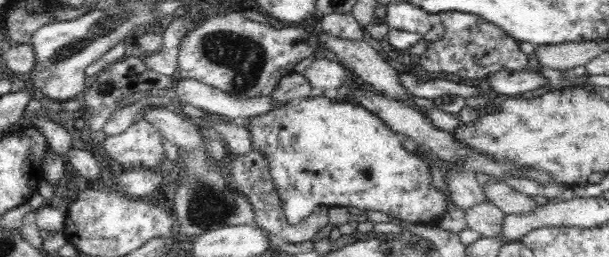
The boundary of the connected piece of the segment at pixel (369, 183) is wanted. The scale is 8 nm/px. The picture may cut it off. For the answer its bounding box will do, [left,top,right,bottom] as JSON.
[245,94,445,225]

